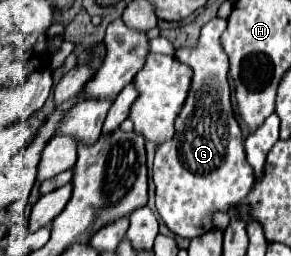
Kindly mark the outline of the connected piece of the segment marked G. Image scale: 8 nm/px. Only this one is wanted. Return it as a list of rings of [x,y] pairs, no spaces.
[[[214,17],[202,27],[200,43],[196,47],[182,47],[175,51],[178,61],[192,67],[192,89],[188,101],[184,103],[184,111],[180,119],[176,119],[176,135],[172,141],[158,145],[156,159],[154,159],[154,185],[156,185],[156,209],[168,229],[180,237],[194,239],[212,229],[210,213],[214,209],[228,211],[232,205],[238,205],[250,191],[254,183],[252,167],[246,163],[244,143],[240,125],[232,113],[230,103],[230,85],[228,85],[228,57],[220,49],[220,35],[226,29],[226,19]]]

